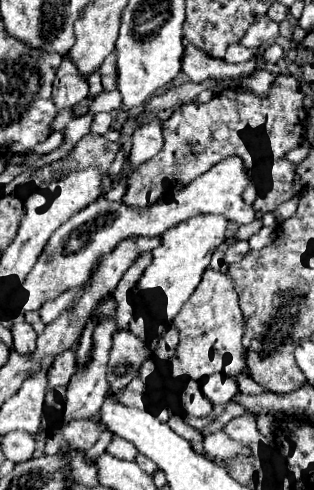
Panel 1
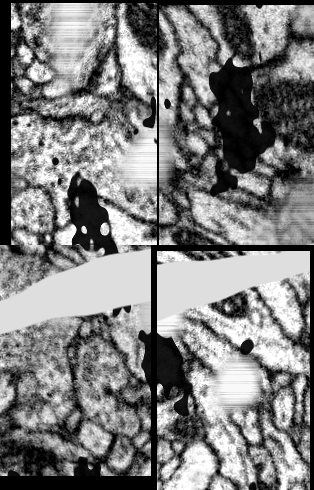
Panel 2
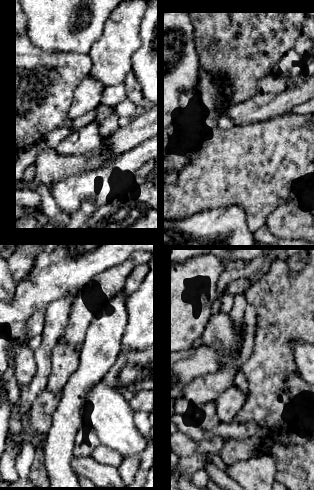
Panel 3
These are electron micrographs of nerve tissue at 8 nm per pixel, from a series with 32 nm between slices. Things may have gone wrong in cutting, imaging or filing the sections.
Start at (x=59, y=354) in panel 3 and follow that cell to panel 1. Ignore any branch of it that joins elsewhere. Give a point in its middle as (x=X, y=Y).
(x=59, y=374)

